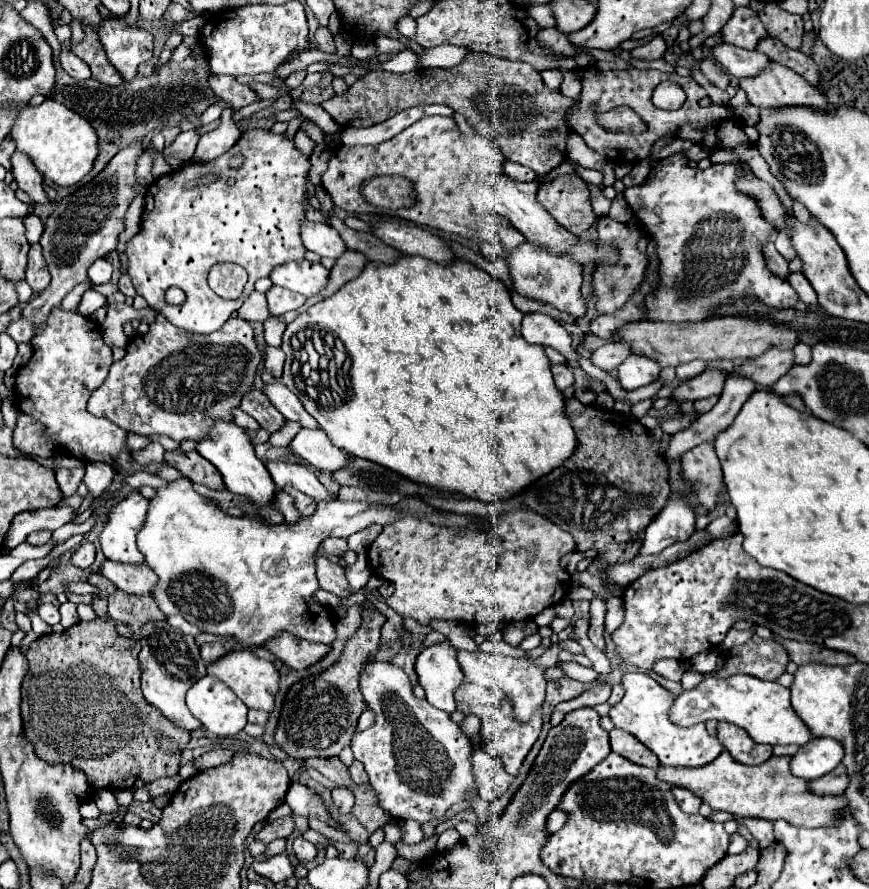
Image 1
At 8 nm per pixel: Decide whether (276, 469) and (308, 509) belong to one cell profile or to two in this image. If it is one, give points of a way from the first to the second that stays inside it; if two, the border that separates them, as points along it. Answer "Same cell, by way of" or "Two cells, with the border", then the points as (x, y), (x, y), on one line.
Two cells, with the border (284, 489), (286, 487), (296, 488), (296, 491), (303, 492), (304, 495), (311, 496), (311, 498), (315, 499), (318, 503)

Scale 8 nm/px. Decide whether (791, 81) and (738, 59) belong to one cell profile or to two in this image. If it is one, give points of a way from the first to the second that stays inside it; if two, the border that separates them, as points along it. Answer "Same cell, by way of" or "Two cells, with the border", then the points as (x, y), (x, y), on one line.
Two cells, with the border (739, 79), (759, 75), (759, 72), (762, 72), (763, 68), (767, 67), (767, 64), (769, 63), (770, 59)

